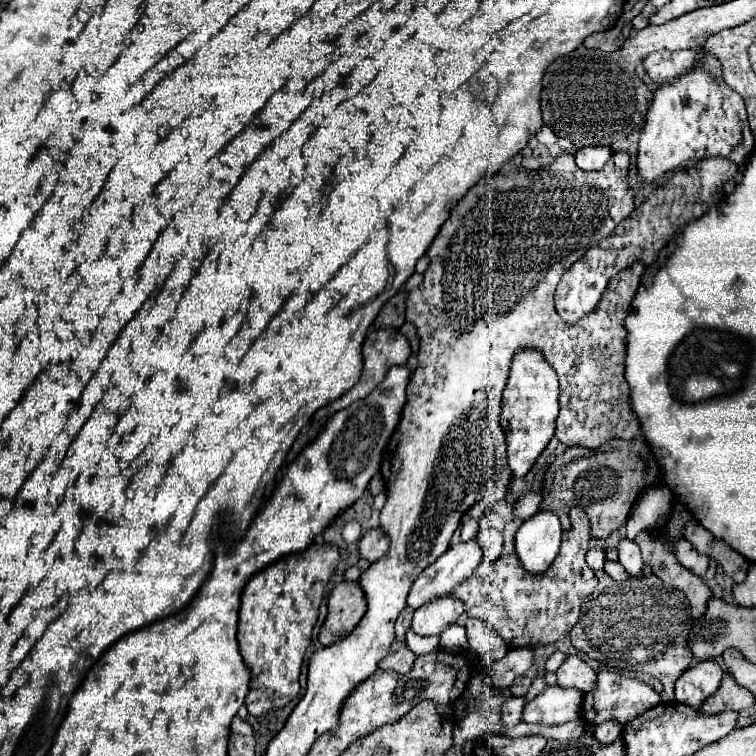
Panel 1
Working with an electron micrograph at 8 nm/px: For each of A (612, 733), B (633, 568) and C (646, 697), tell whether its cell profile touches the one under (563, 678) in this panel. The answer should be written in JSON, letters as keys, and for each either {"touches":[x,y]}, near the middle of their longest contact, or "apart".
{"A":"apart","B":"apart","C":{"touches":[595,686]}}

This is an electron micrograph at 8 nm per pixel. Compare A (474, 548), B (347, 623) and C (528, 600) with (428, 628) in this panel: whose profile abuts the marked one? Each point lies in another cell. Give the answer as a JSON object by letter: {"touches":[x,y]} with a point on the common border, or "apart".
{"A":{"touches":[432,601]},"B":"apart","C":{"touches":[460,600]}}

